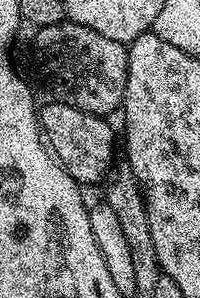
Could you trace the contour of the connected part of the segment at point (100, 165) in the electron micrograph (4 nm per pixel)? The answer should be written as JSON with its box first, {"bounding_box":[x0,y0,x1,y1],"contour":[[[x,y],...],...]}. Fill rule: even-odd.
{"bounding_box":[38,100,116,184],"contour":[[[53,100],[47,101],[47,106],[44,105],[38,111],[38,125],[42,128],[42,133],[44,135],[44,141],[47,146],[50,147],[50,153],[58,159],[58,162],[63,166],[67,172],[69,172],[74,179],[79,182],[79,184],[87,184],[86,182],[98,182],[101,183],[105,179],[106,175],[110,173],[112,167],[115,165],[116,159],[114,159],[114,130],[109,126],[107,119],[105,117],[99,116],[97,114],[89,114],[84,112],[80,108],[72,108],[66,103],[56,102]]]}

